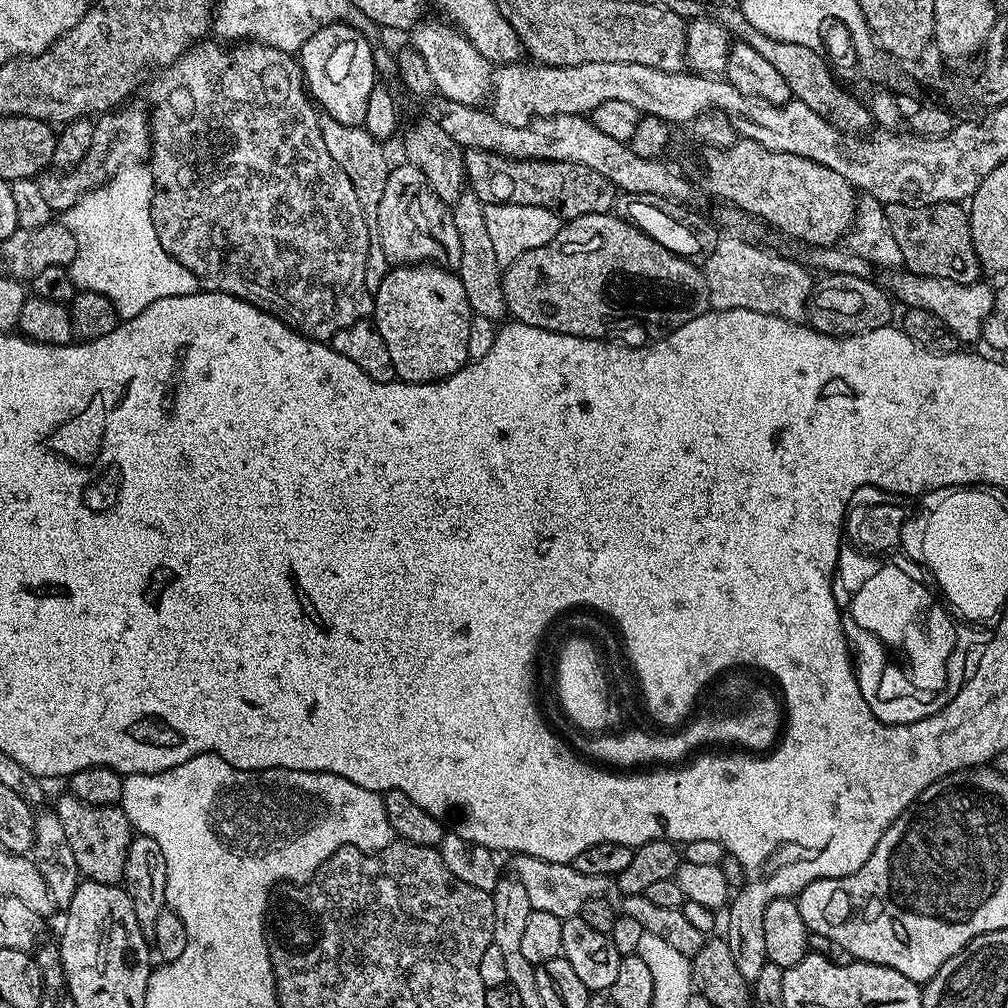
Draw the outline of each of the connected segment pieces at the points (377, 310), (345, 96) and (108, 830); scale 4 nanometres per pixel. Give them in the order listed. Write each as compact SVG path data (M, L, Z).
M413 262L384 273L374 293L374 323L401 381L431 384L469 363L466 338L474 313L459 275L443 266Z
M337 22L320 28L300 47L298 53L298 63L304 74L305 85L319 111L325 116L334 118L334 122L342 122L342 126L358 128L363 125L366 105L370 103L370 90L374 90L374 86L378 83L374 44L368 39L369 37L356 29L353 24Z
M65 794L54 807L54 813L66 832L79 875L94 882L119 885L124 879L126 854L134 835L123 808L81 804L76 796Z

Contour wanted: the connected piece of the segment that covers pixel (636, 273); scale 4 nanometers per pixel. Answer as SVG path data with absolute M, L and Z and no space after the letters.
M586 214L567 221L546 246L526 250L526 254L503 269L504 297L513 321L558 334L599 337L600 316L604 320L612 320L615 316L633 316L640 320L644 316L646 323L671 330L681 328L712 308L704 273L691 263L689 257L672 253L619 215Z

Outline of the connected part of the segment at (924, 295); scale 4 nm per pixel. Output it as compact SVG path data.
M907 270L901 271L899 275L900 277L896 280L896 292L895 295L898 297L900 295L900 300L902 303L904 303L903 307L905 309L910 308L921 308L922 310L930 310L930 314L938 314L938 318L942 318L942 322L946 322L946 326L949 328L951 332L953 332L954 335L956 335L957 341L963 342L964 340L966 343L965 345L972 346L972 343L975 342L975 340L979 341L981 337L984 335L984 323L986 322L986 318L990 314L990 310L994 306L994 298L996 297L996 293L994 291L993 285L984 284L985 282L977 282L974 284L959 284L958 282L950 282L946 278L934 278L933 276L916 276L912 272L909 272Z

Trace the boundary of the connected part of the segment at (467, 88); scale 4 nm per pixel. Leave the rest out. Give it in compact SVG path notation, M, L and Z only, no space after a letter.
M436 20L430 21L429 24L424 23L417 23L416 27L411 29L411 47L418 54L422 54L422 62L426 62L430 78L434 78L436 92L445 100L473 106L483 105L483 100L487 101L490 96L493 65L489 64L486 58L482 58L482 54L474 50L464 33L451 23L439 24Z

